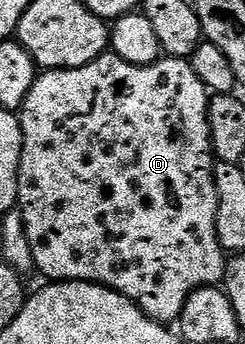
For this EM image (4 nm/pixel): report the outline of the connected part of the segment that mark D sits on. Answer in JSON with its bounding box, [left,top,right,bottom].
[18,51,226,323]

